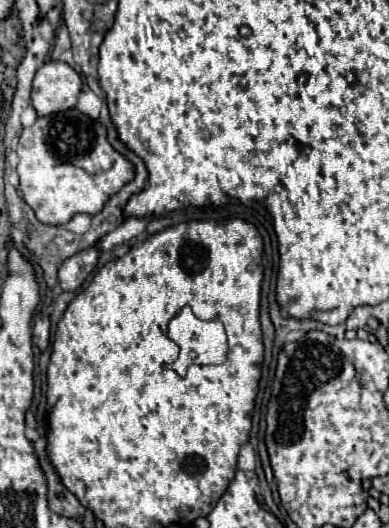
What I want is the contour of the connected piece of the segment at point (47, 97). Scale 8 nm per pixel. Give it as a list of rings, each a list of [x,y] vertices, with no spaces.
[[[48,61],[36,71],[32,85],[32,107],[38,117],[68,111],[76,105],[80,89],[82,79],[70,65]]]

